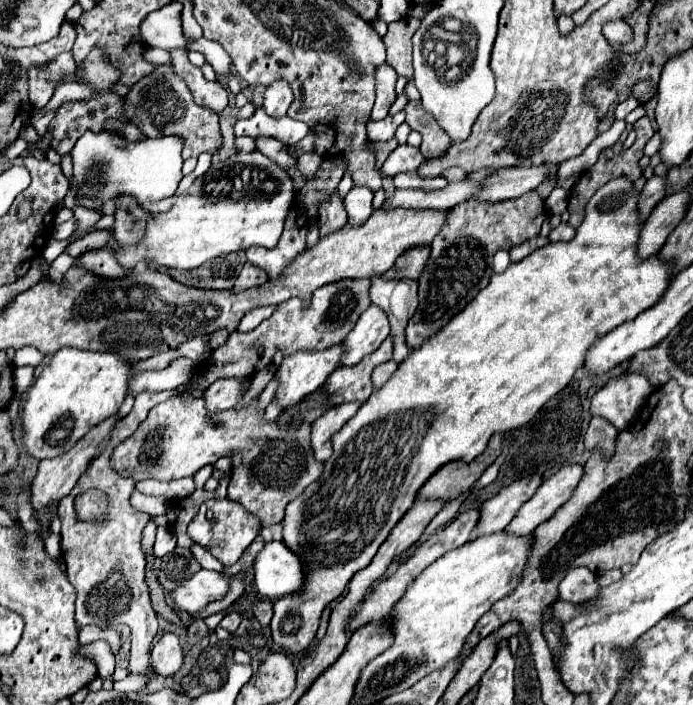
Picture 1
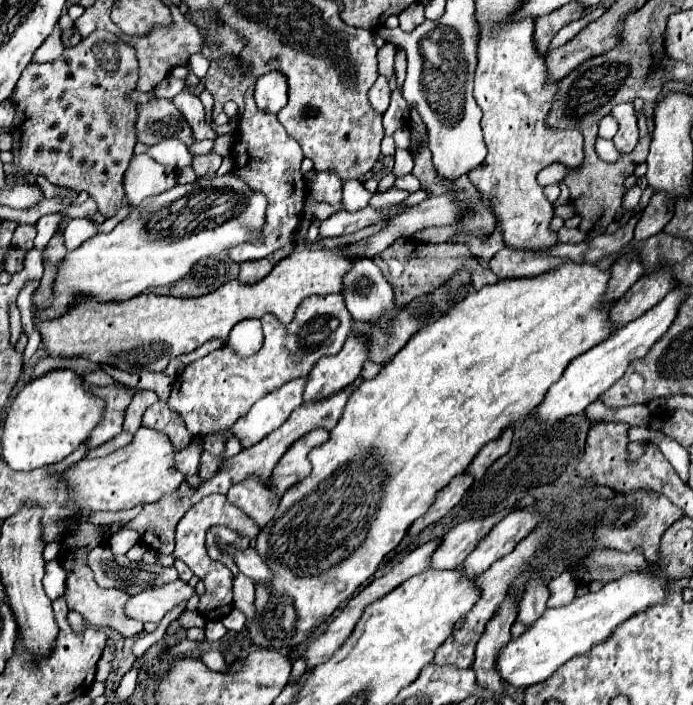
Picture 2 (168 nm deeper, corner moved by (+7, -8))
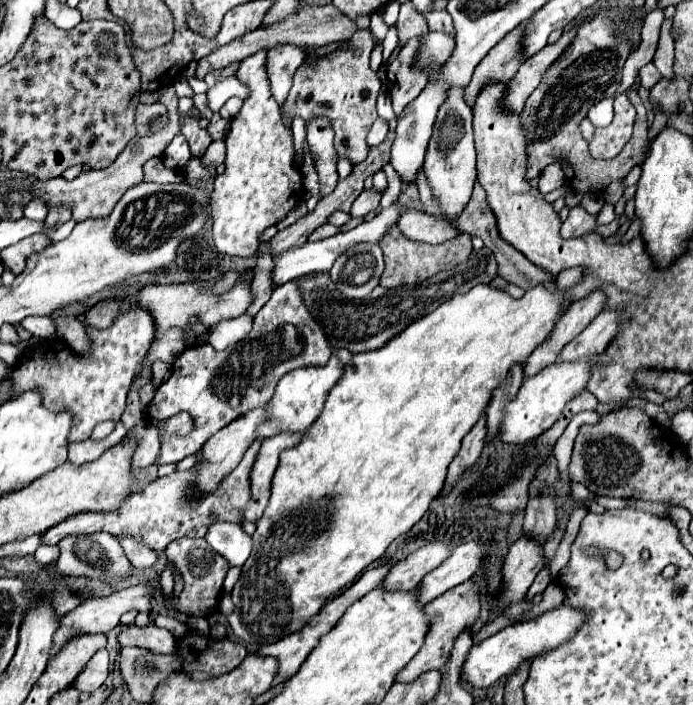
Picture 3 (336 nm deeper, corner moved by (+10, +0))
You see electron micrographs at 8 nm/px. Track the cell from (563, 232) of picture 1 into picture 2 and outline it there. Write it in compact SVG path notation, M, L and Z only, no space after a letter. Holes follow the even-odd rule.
M562 227L558 231L558 241L560 243L582 243L586 239L586 231L580 231L580 229L568 229L568 227Z

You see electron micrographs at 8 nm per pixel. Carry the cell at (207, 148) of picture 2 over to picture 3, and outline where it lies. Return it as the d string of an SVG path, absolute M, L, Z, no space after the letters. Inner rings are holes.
M177 135L169 147L165 149L163 153L163 163L171 169L181 169L185 163L183 161L189 161L191 159L191 153L189 153L189 143L185 143L183 135Z

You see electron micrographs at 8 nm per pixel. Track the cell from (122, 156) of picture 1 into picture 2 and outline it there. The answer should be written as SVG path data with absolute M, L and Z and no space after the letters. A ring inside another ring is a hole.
M134 155L124 175L126 199L132 207L140 205L142 199L164 193L176 185L176 173L150 159L148 155Z

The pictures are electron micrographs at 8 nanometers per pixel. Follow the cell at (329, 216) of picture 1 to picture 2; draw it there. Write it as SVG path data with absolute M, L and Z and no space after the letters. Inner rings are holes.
M316 171L310 181L310 193L316 201L324 203L340 203L342 201L342 181L336 171Z

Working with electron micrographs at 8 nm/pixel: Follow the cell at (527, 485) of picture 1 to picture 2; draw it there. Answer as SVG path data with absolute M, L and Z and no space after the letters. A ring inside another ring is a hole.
M508 509L494 517L486 517L486 519L478 519L478 521L464 521L464 523L452 527L442 537L438 549L432 553L430 567L438 569L438 571L460 567L464 563L464 557L468 557L468 553L478 545L480 537L484 537L488 533L488 529L492 525L496 525L496 521L506 513L508 513Z

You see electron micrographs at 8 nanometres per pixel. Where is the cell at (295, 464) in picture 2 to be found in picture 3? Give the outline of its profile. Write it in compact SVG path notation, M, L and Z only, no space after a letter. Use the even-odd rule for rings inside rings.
M279 433L279 435L263 441L261 451L259 451L257 461L253 465L253 471L251 471L253 499L249 501L249 505L245 509L245 521L255 523L261 517L261 513L265 511L265 505L269 501L271 481L273 481L273 473L279 465L279 455L285 449L289 449L291 445L299 443L301 437L303 437L303 433Z

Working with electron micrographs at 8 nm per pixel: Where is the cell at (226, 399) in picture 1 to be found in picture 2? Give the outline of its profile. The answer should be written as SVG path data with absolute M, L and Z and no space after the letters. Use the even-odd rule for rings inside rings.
M192 441L186 449L174 455L174 467L184 475L196 475L202 453L202 441Z

